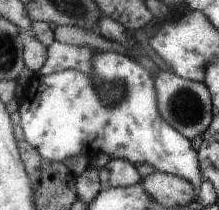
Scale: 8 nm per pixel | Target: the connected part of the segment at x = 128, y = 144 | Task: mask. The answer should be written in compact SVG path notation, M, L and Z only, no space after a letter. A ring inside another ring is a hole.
M97 50L93 64L91 73L69 68L49 76L34 75L18 99L20 126L26 142L53 163L79 153L92 158L103 152L109 157L130 161L136 167L149 164L157 172L186 178L198 191L203 179L197 151L191 146L192 141L162 116L151 71L133 56L111 51ZM93 73L109 83L124 81L125 97L113 107L105 107L97 99L91 79Z

